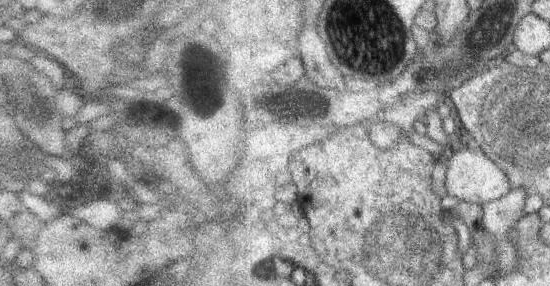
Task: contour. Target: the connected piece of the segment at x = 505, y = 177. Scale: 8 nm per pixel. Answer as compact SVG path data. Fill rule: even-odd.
M460 142L447 167L446 188L448 194L456 196L460 202L467 201L485 206L491 201L501 199L513 189L510 176L485 151L477 152Z

